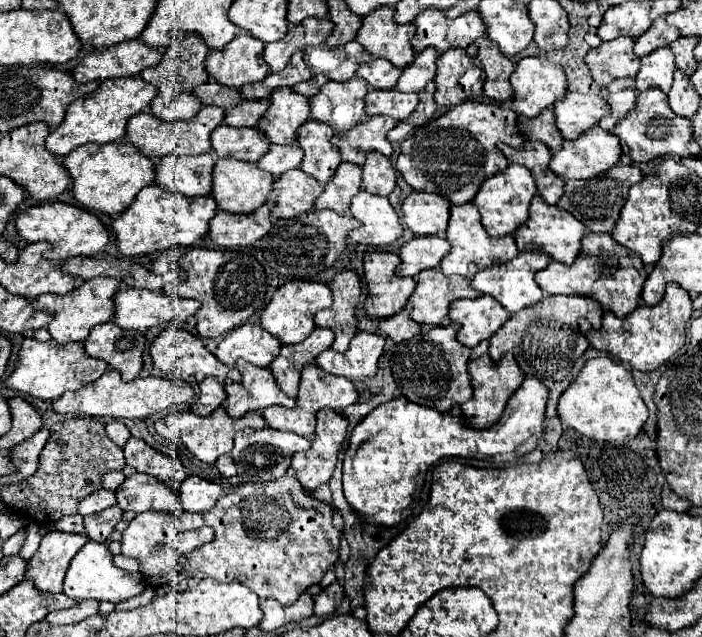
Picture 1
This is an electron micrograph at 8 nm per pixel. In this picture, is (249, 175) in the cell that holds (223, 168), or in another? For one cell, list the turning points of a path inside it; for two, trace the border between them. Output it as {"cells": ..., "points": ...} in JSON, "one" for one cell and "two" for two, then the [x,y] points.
{"cells":"one","points":[[236,175]]}

